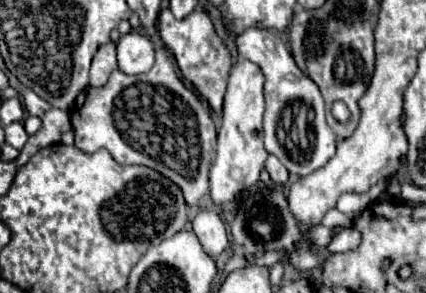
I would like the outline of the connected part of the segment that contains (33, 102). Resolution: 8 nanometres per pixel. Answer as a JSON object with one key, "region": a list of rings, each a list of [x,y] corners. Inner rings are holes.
{"region":[[[25,89],[25,93],[23,93],[23,103],[25,103],[29,115],[35,115],[35,117],[41,117],[41,115],[51,107],[45,99],[41,99],[39,95],[35,95],[31,89]]]}

